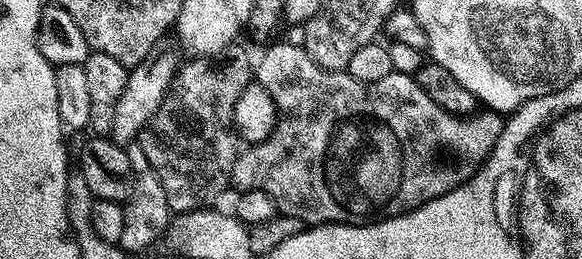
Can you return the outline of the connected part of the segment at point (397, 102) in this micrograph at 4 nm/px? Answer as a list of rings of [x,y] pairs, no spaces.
[[[286,40],[276,42],[274,41],[271,44],[274,44],[274,46],[269,47],[262,54],[261,59],[258,62],[256,59],[255,62],[256,82],[263,84],[263,88],[267,88],[267,92],[271,92],[271,100],[275,100],[275,108],[277,109],[275,132],[271,132],[271,136],[266,142],[254,142],[246,145],[238,153],[233,165],[231,182],[234,187],[237,186],[238,191],[258,190],[259,192],[267,192],[267,196],[271,196],[271,200],[277,205],[278,214],[295,216],[303,224],[309,226],[324,226],[326,224],[365,226],[369,222],[382,222],[384,218],[394,218],[400,214],[411,212],[415,208],[419,208],[423,204],[459,188],[464,182],[470,182],[488,160],[489,153],[495,148],[495,144],[505,127],[505,118],[495,110],[485,108],[480,112],[462,116],[439,108],[439,104],[435,104],[435,100],[431,100],[431,96],[427,96],[427,92],[423,92],[423,88],[419,88],[416,77],[412,74],[394,72],[383,76],[383,80],[375,80],[375,84],[367,84],[355,80],[346,71],[325,70],[319,64],[315,64],[315,60],[311,60],[311,56],[304,46],[296,46]]]

